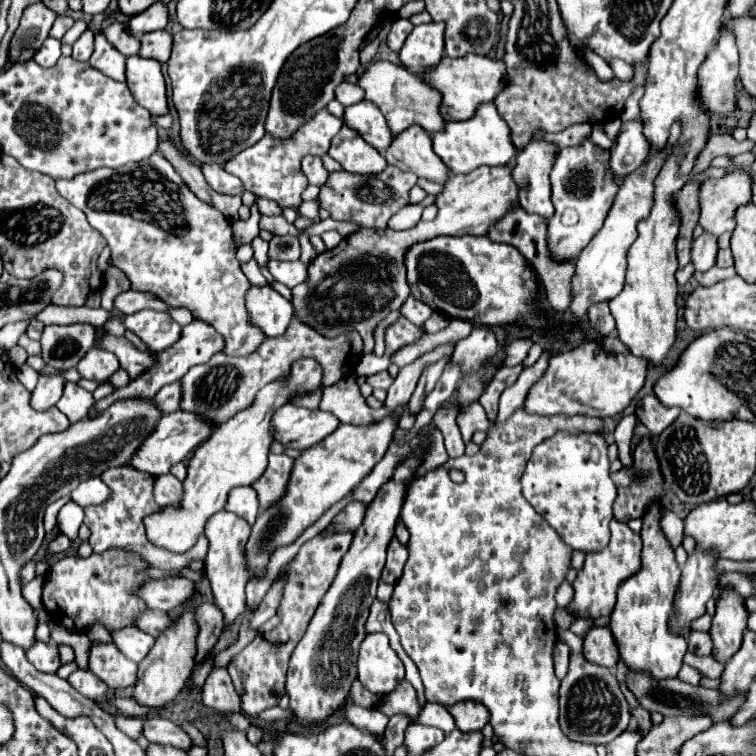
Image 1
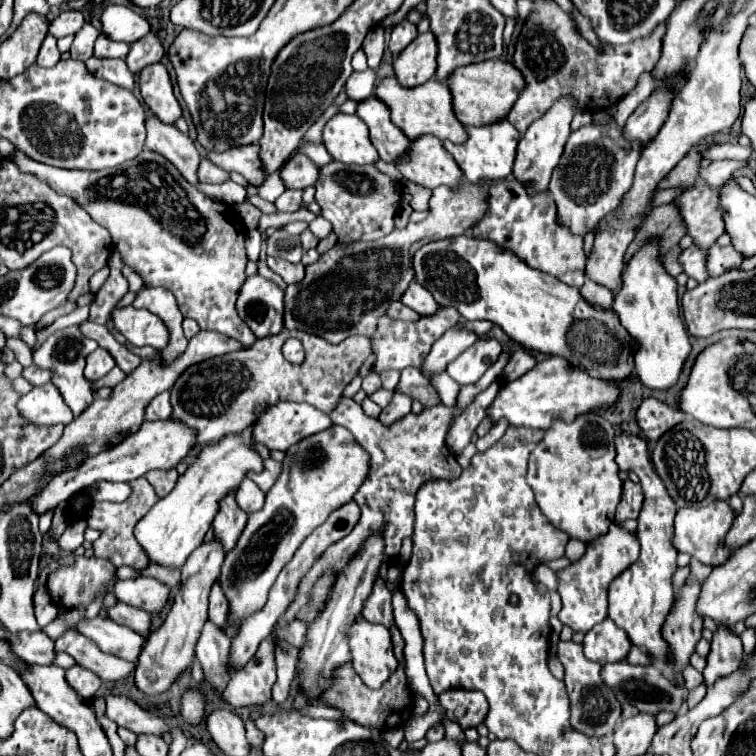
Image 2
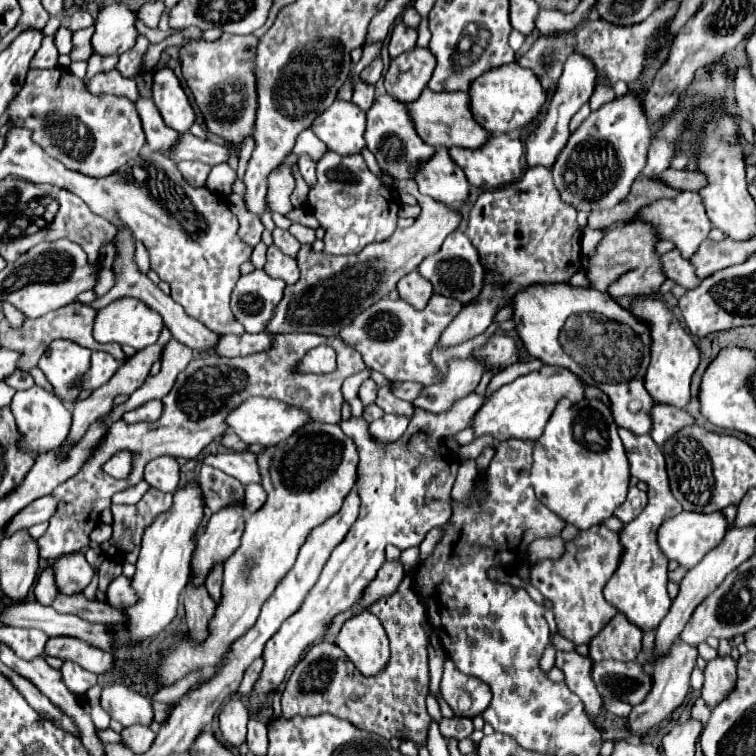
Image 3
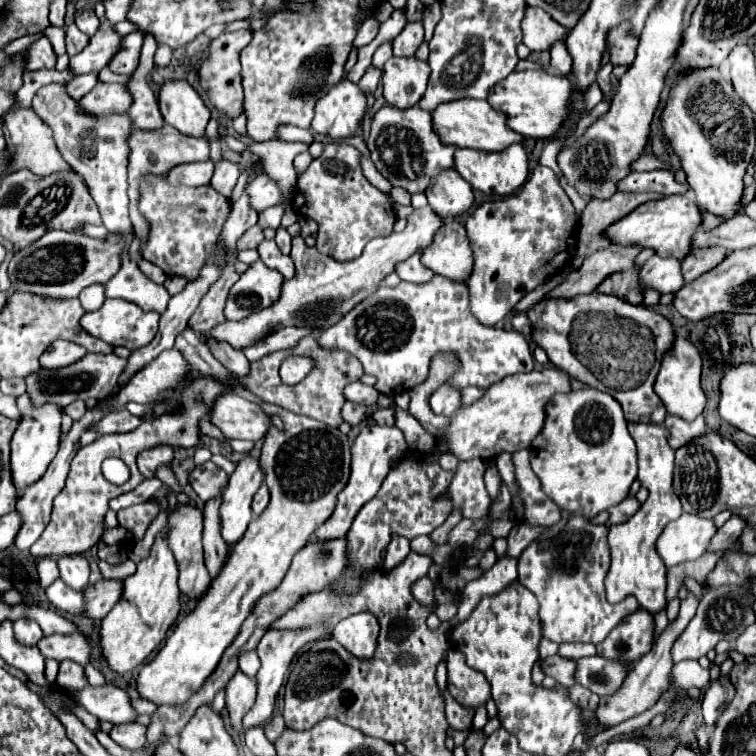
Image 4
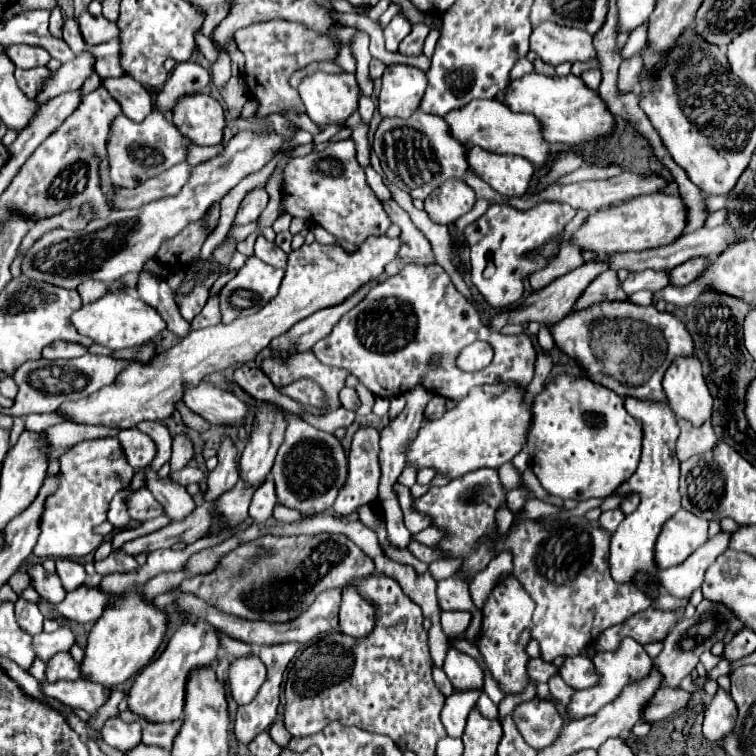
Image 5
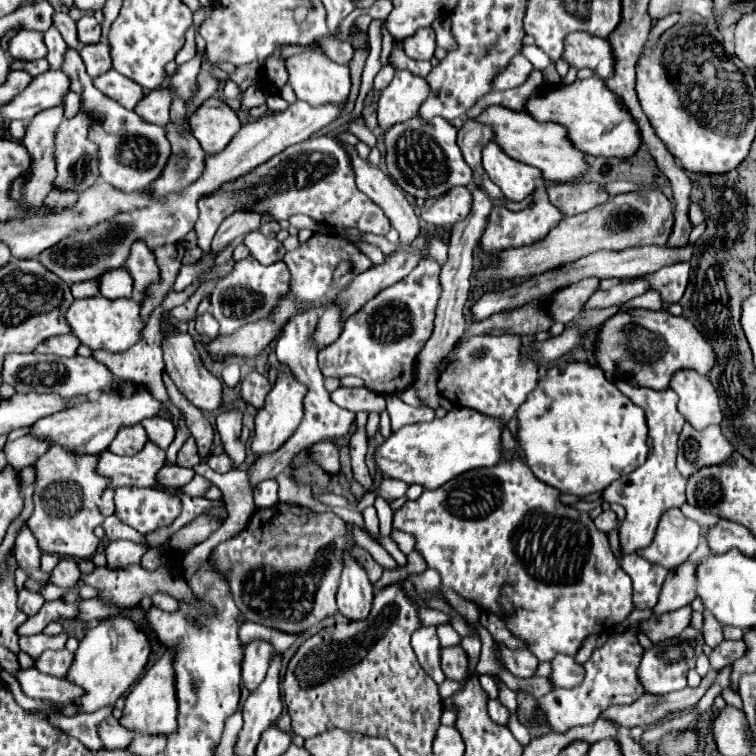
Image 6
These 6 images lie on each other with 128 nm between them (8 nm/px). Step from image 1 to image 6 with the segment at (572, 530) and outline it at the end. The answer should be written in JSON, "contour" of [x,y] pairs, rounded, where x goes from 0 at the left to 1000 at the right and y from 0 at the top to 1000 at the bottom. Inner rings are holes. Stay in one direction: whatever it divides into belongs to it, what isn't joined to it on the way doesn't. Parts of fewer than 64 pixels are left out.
{"contour":[[[775,476],[741,479],[733,487],[728,487],[722,497],[712,503],[709,513],[698,521],[698,529],[688,534],[688,545],[683,545],[683,550],[683,582],[696,601],[701,622],[712,635],[738,646],[746,653],[778,656],[786,651],[796,651],[815,632],[844,619],[857,601],[852,542],[836,534],[831,524],[820,521],[812,505],[807,505],[799,497],[796,487]]]}

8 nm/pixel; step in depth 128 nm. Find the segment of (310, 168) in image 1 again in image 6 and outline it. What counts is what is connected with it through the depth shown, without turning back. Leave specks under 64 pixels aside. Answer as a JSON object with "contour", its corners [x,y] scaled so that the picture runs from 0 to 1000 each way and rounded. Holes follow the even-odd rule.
{"contour":[[[312,280],[312,283],[302,286],[291,296],[291,302],[280,317],[280,325],[278,325],[280,336],[288,339],[296,328],[302,328],[307,323],[307,317],[312,317],[333,304],[341,304],[344,294],[347,294],[347,286],[339,280]]]}

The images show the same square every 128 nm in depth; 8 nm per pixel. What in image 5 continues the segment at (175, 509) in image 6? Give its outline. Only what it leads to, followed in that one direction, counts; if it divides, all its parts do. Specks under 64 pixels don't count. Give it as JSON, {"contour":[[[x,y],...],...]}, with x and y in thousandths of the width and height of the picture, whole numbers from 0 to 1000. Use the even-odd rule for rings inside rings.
{"contour":[[[196,646],[177,648],[167,659],[167,672],[169,672],[172,685],[177,685],[183,690],[193,690],[193,688],[201,688],[201,685],[209,685],[217,680],[214,667],[201,656],[201,651],[196,651]]]}

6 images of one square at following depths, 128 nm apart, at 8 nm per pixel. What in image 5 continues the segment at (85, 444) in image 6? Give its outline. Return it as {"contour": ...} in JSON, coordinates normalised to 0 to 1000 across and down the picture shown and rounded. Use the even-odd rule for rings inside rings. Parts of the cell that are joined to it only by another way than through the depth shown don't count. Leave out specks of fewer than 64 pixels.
{"contour":[[[489,312],[481,317],[481,323],[476,323],[474,333],[458,333],[450,325],[426,325],[421,320],[402,323],[381,336],[378,365],[370,386],[344,413],[317,418],[304,429],[254,437],[238,455],[212,466],[201,481],[172,481],[146,511],[116,526],[82,534],[77,548],[98,561],[122,561],[153,569],[175,566],[190,556],[220,556],[230,545],[230,534],[241,529],[243,508],[259,511],[280,492],[336,476],[349,460],[354,460],[357,450],[381,439],[381,434],[386,434],[392,426],[439,402],[452,402],[479,376],[505,365],[508,352],[524,341],[526,328],[529,317],[513,312]]]}

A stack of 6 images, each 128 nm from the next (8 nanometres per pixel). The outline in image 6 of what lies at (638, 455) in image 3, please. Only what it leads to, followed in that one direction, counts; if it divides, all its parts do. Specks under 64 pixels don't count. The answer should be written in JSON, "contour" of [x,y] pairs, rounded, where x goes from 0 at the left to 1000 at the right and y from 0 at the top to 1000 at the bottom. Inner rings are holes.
{"contour":[[[817,503],[815,511],[839,534],[852,540],[854,558],[857,558],[860,598],[857,598],[854,611],[847,619],[841,619],[839,624],[828,627],[828,630],[820,630],[820,635],[812,635],[796,651],[795,659],[799,664],[806,667],[815,664],[828,672],[828,685],[820,693],[820,720],[823,720],[825,730],[841,730],[844,725],[854,725],[862,717],[876,677],[881,672],[899,669],[902,664],[907,664],[907,653],[905,653],[907,635],[894,622],[894,585],[897,585],[897,574],[905,563],[905,553],[894,542],[897,524],[894,524],[894,519],[889,519],[889,513],[862,516],[862,513],[831,508],[828,503]]]}

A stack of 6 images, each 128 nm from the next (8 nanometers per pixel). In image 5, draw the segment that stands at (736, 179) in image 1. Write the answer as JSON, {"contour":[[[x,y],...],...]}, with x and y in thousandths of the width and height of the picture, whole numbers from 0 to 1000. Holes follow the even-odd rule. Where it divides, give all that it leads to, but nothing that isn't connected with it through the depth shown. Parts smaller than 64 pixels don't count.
{"contour":[[[865,254],[791,278],[788,283],[778,286],[778,291],[757,310],[754,320],[767,331],[780,331],[788,336],[854,331],[892,320],[902,310],[905,296],[907,296],[907,272],[899,265],[899,259]]]}

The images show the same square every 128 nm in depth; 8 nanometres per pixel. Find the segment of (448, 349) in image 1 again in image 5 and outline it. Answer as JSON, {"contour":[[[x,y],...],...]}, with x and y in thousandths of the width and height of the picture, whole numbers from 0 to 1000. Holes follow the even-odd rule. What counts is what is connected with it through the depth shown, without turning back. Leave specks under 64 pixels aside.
{"contour":[[[481,563],[468,574],[460,603],[460,635],[442,664],[442,675],[447,683],[460,683],[479,667],[487,667],[500,659],[500,585],[503,571],[492,563]]]}

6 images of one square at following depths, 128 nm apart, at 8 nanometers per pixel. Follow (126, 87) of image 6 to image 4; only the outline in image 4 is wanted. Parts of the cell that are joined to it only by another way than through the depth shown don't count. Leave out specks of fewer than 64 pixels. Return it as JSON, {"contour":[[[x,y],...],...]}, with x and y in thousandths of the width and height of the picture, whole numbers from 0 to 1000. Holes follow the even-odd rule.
{"contour":[[[201,48],[190,50],[185,87],[167,111],[169,122],[175,122],[175,143],[169,143],[169,153],[175,164],[188,172],[206,172],[217,167],[217,156],[209,143],[209,130],[193,108],[193,98],[198,98],[198,93],[204,90],[204,69],[208,62],[208,56],[201,53]]]}

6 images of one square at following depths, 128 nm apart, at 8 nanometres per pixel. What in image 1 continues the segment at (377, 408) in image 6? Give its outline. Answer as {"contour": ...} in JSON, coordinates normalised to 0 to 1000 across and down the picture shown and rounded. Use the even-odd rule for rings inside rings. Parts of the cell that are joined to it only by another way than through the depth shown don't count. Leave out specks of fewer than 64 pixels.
{"contour":[[[503,492],[503,495],[495,495],[495,497],[487,497],[484,505],[492,511],[492,513],[505,513],[505,516],[513,516],[513,511],[519,508],[519,500],[513,492]]]}

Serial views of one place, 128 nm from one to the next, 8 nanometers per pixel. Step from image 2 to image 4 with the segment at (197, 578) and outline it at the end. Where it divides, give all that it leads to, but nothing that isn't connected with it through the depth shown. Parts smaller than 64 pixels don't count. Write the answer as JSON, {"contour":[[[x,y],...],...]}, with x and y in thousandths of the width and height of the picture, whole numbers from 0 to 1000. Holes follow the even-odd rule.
{"contour":[[[325,601],[312,622],[307,624],[304,635],[302,635],[302,646],[296,648],[294,653],[294,669],[291,669],[291,685],[294,685],[294,709],[296,714],[304,720],[304,717],[315,717],[317,709],[323,709],[325,698],[328,698],[328,690],[333,688],[333,677],[331,677],[331,667],[333,667],[333,659],[336,653],[341,651],[344,640],[349,638],[349,622],[344,619],[344,608]]]}

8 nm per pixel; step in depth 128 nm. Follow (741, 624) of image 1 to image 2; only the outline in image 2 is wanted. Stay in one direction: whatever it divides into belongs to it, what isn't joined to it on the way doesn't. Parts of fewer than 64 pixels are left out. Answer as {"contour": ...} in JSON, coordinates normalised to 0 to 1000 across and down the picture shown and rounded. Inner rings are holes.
{"contour":[[[950,831],[942,847],[942,860],[934,870],[934,884],[929,889],[934,907],[939,910],[950,897],[966,894],[981,878],[981,849],[976,841],[968,841],[963,831]]]}

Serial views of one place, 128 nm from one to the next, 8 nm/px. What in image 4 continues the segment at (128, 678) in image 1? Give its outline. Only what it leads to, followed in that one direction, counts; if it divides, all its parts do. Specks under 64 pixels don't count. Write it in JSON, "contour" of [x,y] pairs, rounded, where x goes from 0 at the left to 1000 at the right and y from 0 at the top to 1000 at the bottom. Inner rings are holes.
{"contour":[[[98,836],[95,841],[79,841],[79,839],[58,841],[50,852],[50,860],[56,862],[58,870],[69,870],[77,876],[93,870],[114,881],[119,873],[119,854],[106,836]]]}

